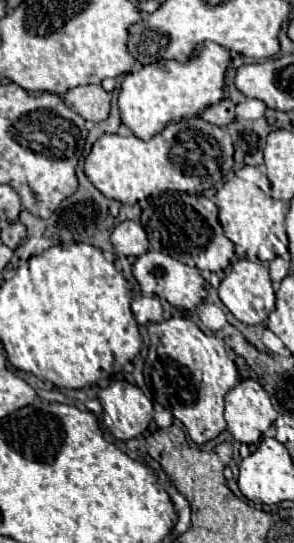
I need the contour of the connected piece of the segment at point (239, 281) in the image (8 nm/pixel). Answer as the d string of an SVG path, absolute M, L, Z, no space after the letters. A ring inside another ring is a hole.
M248 259L236 261L232 265L232 271L222 279L222 283L218 287L218 295L220 295L222 303L230 309L230 313L246 325L264 323L276 307L276 295L274 295L272 281L268 275L268 267L264 267L260 263L252 263Z

